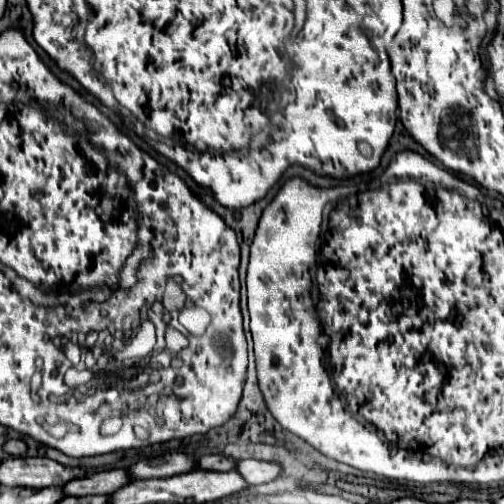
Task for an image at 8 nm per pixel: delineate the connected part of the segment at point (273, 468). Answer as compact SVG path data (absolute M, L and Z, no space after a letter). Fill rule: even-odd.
M245 459L237 463L237 471L245 477L249 485L261 485L277 479L283 469L275 465L275 461L255 461L255 459Z

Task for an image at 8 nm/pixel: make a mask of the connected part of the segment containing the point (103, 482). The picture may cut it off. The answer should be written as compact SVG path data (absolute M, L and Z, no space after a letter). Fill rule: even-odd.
M113 469L113 471L101 471L101 473L91 473L85 479L75 479L69 481L63 489L65 495L111 495L121 489L121 485L129 485L127 481L127 469Z

